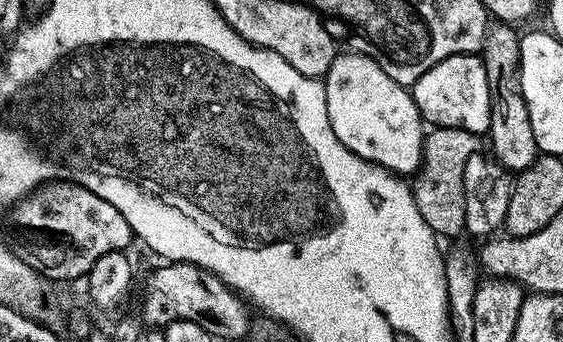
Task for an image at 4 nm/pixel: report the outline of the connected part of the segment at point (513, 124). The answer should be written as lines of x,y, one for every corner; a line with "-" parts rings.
494,23
487,28
482,44
481,59
488,75
490,88
490,131
488,140
494,150
494,160
500,162
511,174
525,171
540,155
536,135
532,135
532,119
528,119
528,103
524,103
520,83
520,33
513,24

